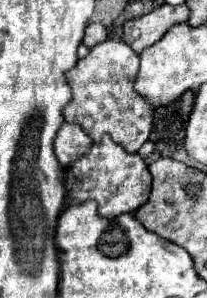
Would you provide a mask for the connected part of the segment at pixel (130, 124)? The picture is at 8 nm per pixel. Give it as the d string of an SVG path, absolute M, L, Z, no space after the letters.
M108 38L90 48L88 56L78 60L78 64L66 72L72 88L72 102L64 108L66 122L82 126L82 130L98 144L102 142L102 136L108 134L116 144L122 144L124 150L134 154L148 140L154 114L154 108L134 90L138 62L138 54L120 38Z

